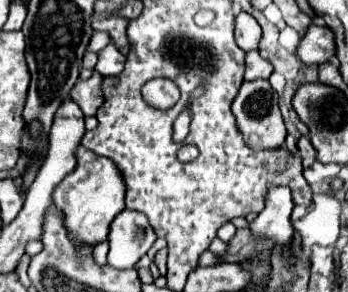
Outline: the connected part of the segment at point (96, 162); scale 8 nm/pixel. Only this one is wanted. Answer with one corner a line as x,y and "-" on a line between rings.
83,145
77,147
77,165
75,169
65,175
65,179
55,187
53,205
63,217
63,225
75,243
75,249
81,245
95,247
109,235
109,225
125,209
125,189
121,183
121,173
113,161
95,155
93,151
85,149

